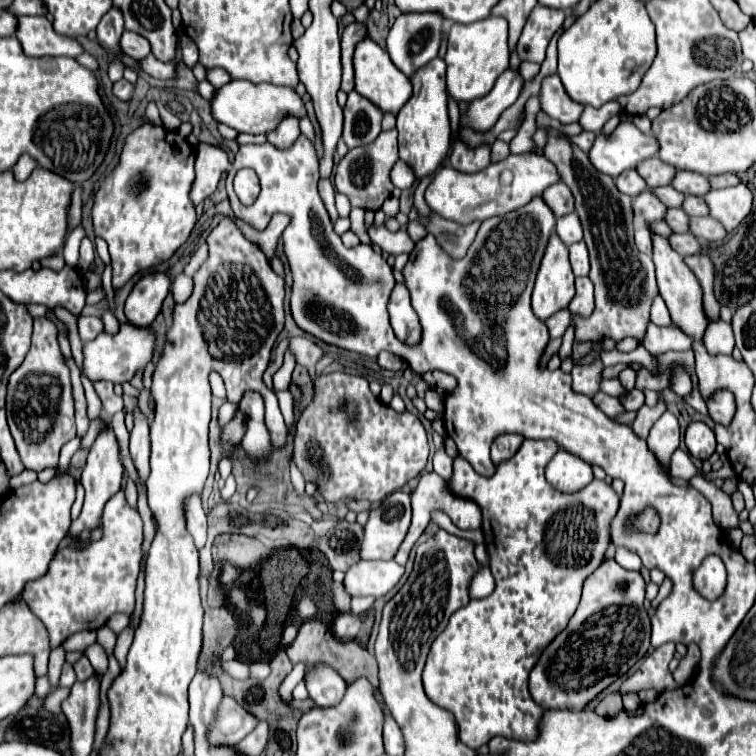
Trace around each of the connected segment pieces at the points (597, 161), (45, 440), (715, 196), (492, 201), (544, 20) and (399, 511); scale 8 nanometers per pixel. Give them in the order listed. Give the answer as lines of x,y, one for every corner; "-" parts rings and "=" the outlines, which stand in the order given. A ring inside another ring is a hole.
622,121
608,137
596,135
596,141
588,153
592,165
610,177
618,177
626,169
636,169
638,163
656,155
658,139
642,133
630,121
=
34,317
32,347
22,365
8,379
6,415
26,469
42,471
44,467
56,467
62,445
76,437
70,369
58,345
58,329
48,317
=
740,183
736,187
710,191
704,199
706,199
708,207
710,207
710,217
718,219
728,231
732,231
752,211
754,195
744,183
=
508,155
504,161
492,163
486,169
470,175
454,171
452,167
440,169
426,189
426,203
434,213
456,223
486,221
490,217
506,215
518,207
524,207
554,183
558,183
558,169
544,155
=
536,5
526,21
526,27
516,47
520,61
542,63
545,59
546,47
554,37
554,33
562,27
564,19
566,19
564,11
=
394,491
370,511
360,545
362,559
394,559
410,527
410,495

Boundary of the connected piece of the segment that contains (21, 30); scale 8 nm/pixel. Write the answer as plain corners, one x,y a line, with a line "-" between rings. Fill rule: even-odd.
18,17
18,41
30,57
78,57
84,47
66,35
58,35
46,17

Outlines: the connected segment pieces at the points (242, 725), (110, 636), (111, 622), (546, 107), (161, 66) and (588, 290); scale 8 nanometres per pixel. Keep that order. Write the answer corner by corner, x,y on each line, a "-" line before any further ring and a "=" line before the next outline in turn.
224,697
216,719
210,727
210,743
240,743
254,727
258,725
258,717
254,717
248,709
244,709
236,699
=
100,627
98,629
98,643
106,649
106,653
112,653
114,643
116,643
116,637
114,637
114,633
108,627
=
114,613
114,615
108,619
106,625
108,625
114,633
120,633
120,631
128,625
128,621
130,621
128,615
124,615
124,613
=
550,75
542,81
540,103
542,111
552,119
558,119
560,123
574,123
584,111
582,103
574,103
570,97
566,97
566,89
562,87
558,75
=
148,55
148,57
142,59
140,63
142,63
140,71
148,73
148,75
152,75
152,77
156,77
156,79
170,79
170,77
174,75
174,69
176,69
178,59
172,61
172,63
162,63
162,61
154,59
152,55
=
576,277
576,295
568,305
570,311
580,313
580,315
590,315
594,309
594,289
588,277

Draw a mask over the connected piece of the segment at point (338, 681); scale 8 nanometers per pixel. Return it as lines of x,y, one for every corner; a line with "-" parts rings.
316,665
314,671
304,677
304,681
310,697
320,707
334,707
336,703
340,703
348,687
346,681
328,665

